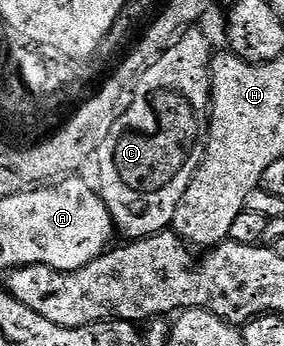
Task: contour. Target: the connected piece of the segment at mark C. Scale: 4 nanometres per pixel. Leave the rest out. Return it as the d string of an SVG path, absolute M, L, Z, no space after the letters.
M200 30L187 32L179 42L170 46L141 74L132 96L132 105L120 113L110 134L100 144L94 164L100 167L98 191L112 215L117 233L129 241L142 240L155 232L169 227L182 202L182 194L190 186L194 174L204 160L204 149L208 147L208 113L212 107L212 58L214 48L208 45Z

